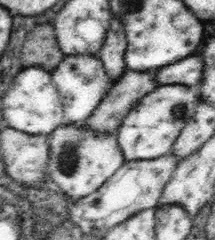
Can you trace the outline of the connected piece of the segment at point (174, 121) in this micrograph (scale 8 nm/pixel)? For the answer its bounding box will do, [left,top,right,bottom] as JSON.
[116,84,198,161]

